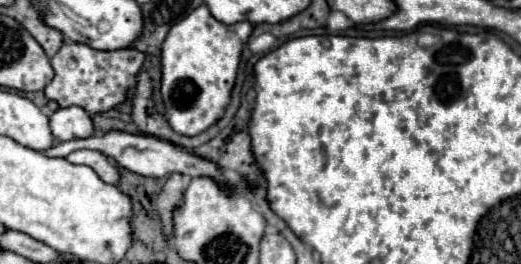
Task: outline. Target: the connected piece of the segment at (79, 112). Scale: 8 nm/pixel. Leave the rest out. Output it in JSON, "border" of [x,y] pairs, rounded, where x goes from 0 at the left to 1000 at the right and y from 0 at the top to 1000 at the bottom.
{"border":[[[131,402],[100,424],[96,492],[107,515],[107,530],[142,530],[173,515],[180,500],[180,477],[173,432],[161,409]]]}

